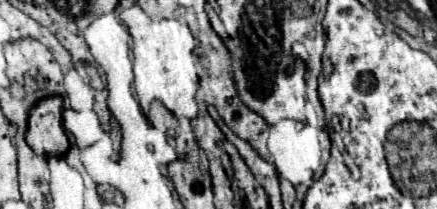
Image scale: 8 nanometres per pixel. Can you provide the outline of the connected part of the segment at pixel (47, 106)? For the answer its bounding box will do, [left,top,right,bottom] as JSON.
[26,96,70,156]

